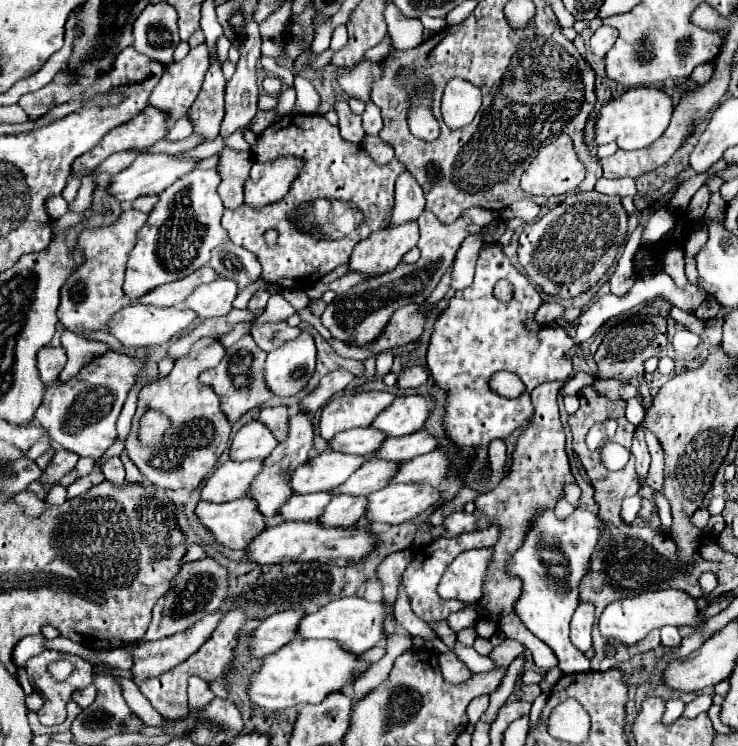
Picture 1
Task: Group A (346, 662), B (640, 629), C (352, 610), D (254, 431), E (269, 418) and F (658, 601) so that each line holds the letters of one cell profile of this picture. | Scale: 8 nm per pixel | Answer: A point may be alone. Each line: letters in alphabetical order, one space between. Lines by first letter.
A
B F
C
D
E

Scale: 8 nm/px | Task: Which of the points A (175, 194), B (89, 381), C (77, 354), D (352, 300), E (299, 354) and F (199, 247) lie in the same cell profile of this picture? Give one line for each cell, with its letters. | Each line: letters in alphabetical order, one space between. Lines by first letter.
A F
B
C
D
E

